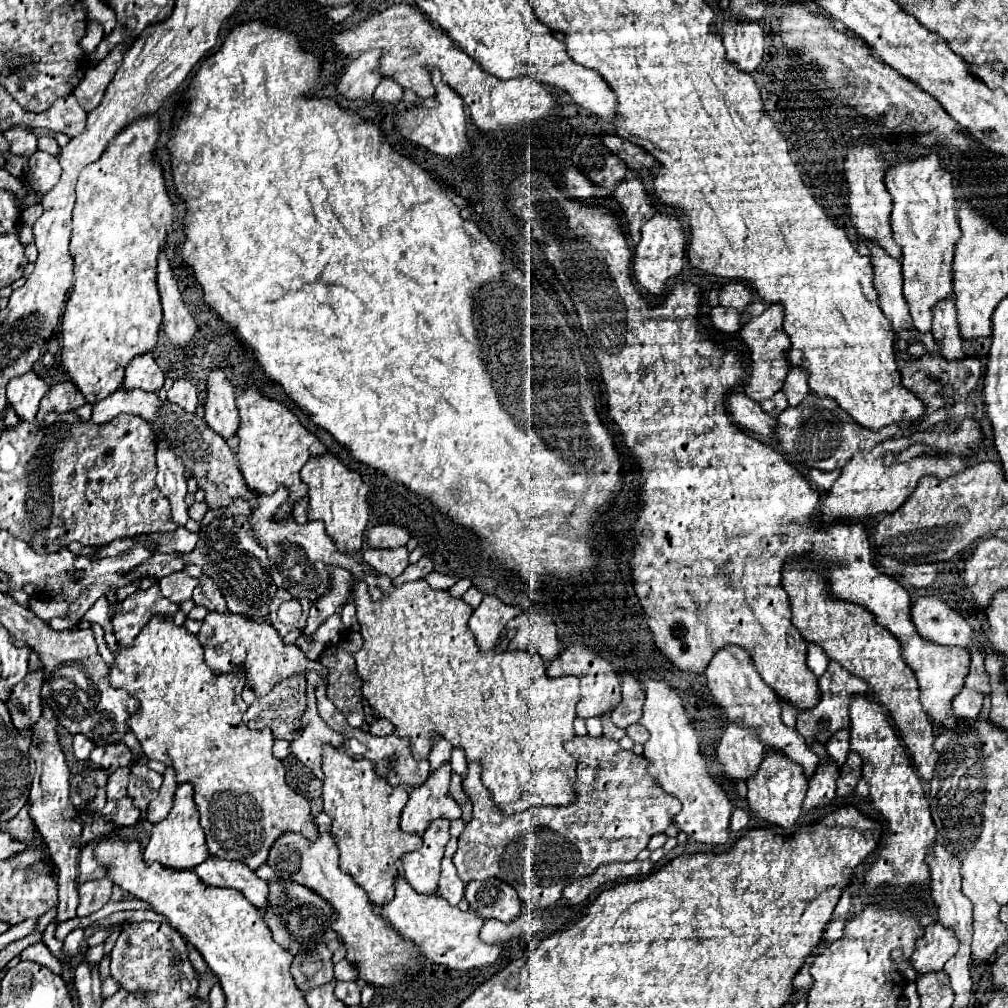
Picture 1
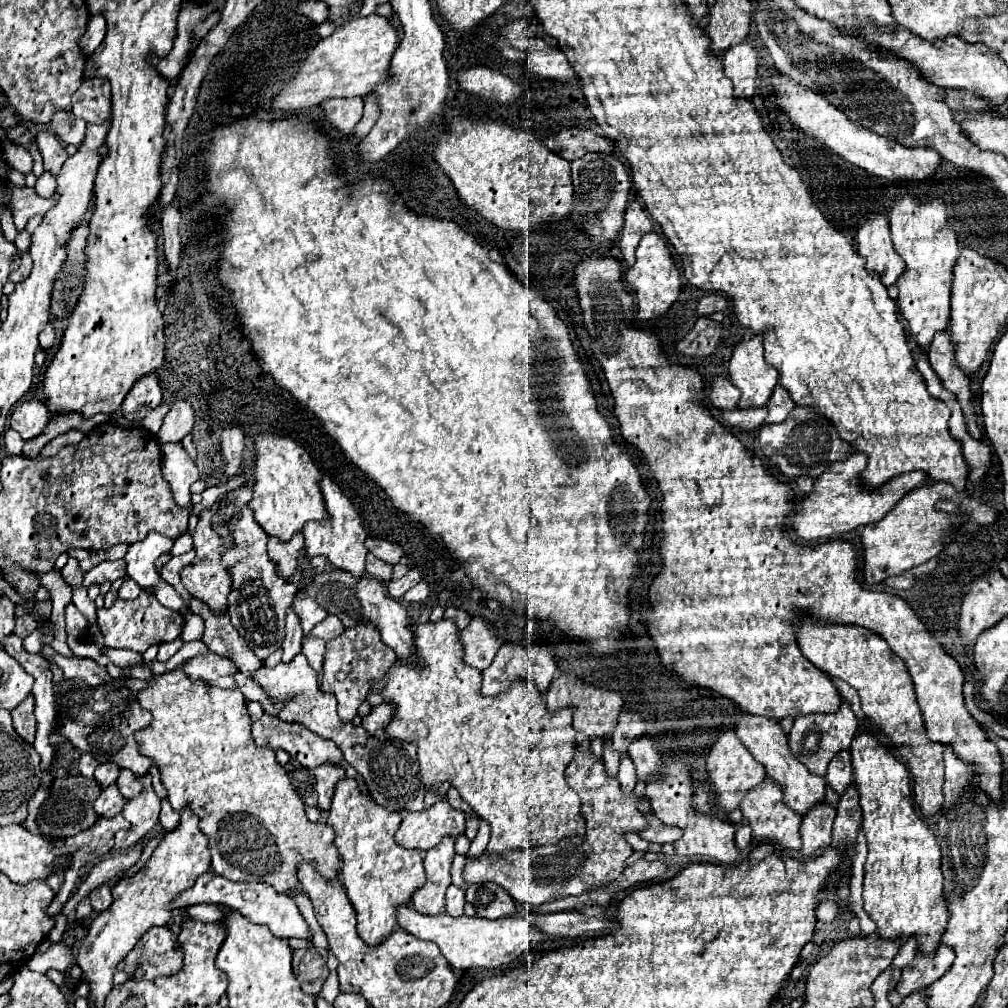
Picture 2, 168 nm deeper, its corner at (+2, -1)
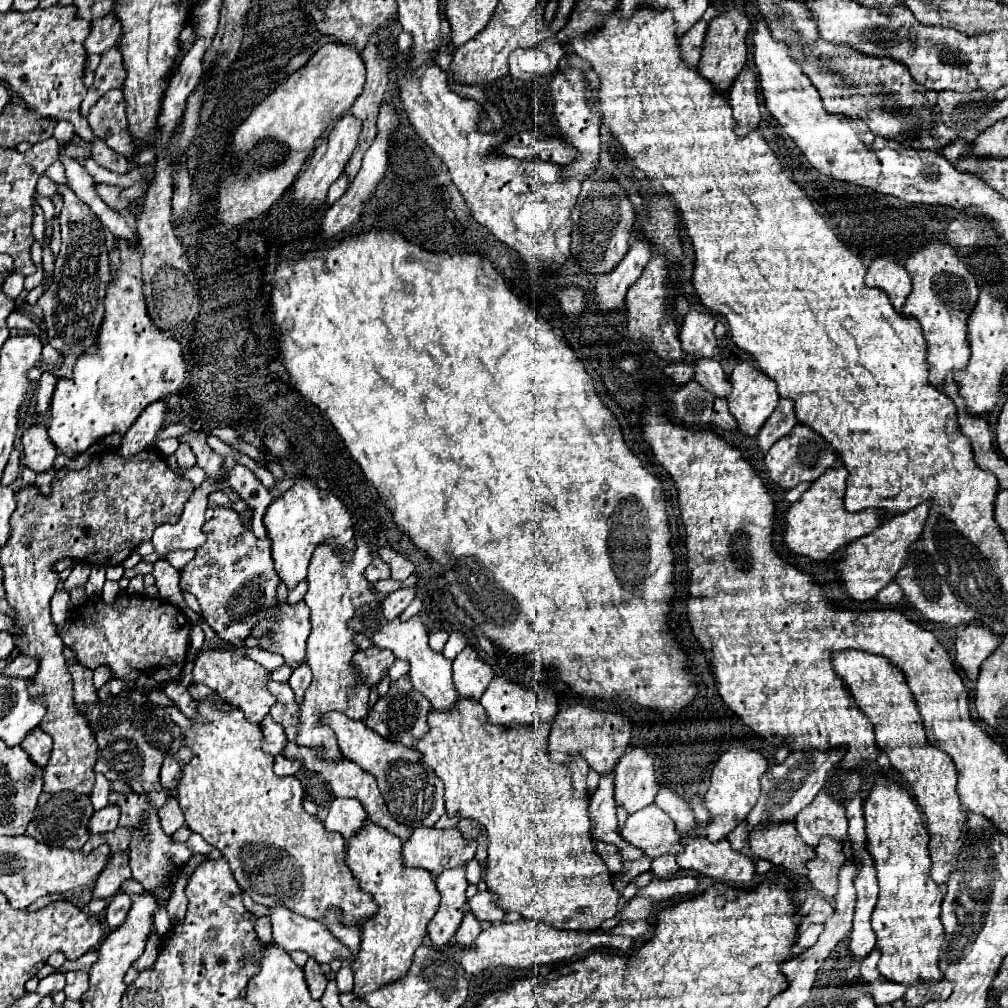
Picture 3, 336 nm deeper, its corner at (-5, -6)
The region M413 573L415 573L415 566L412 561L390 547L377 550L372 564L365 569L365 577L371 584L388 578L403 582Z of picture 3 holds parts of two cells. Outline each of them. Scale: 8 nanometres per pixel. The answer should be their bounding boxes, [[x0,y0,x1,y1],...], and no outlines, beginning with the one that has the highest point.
[[376,547,415,582],[365,554,391,584]]

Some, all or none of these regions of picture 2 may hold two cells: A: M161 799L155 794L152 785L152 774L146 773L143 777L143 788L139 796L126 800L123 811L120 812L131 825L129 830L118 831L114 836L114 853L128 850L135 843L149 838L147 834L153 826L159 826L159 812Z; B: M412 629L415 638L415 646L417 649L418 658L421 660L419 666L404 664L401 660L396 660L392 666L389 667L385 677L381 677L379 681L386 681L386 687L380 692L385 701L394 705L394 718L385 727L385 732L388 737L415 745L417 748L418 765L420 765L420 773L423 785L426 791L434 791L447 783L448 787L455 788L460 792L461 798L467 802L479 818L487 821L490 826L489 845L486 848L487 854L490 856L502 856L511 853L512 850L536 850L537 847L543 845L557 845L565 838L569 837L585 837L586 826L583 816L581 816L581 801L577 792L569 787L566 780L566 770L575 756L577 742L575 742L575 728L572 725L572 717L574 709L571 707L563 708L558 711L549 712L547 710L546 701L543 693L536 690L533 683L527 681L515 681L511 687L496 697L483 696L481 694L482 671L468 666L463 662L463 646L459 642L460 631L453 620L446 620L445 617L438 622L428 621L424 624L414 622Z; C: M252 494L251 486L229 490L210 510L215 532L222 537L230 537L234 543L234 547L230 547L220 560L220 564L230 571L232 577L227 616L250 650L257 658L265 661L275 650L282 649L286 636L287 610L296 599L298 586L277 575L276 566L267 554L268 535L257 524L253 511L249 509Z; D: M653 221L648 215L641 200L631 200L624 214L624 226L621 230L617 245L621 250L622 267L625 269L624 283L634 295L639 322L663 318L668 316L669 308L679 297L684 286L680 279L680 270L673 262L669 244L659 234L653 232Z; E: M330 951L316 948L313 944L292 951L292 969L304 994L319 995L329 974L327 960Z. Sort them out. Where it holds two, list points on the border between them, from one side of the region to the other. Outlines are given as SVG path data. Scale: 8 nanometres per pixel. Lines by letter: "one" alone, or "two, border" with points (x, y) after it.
A: one
B: one
C: one
D: two, border (652, 231), (648, 231), (640, 238), (634, 251), (635, 260), (632, 266), (625, 270)
E: one

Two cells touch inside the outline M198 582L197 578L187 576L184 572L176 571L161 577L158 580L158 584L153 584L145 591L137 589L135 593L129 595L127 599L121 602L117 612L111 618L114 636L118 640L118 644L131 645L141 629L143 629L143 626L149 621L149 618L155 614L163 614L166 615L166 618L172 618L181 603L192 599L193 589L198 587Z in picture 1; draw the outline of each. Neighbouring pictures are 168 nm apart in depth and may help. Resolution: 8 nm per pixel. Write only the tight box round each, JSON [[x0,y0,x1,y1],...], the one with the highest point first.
[[158,572,198,606],[112,584,178,645]]

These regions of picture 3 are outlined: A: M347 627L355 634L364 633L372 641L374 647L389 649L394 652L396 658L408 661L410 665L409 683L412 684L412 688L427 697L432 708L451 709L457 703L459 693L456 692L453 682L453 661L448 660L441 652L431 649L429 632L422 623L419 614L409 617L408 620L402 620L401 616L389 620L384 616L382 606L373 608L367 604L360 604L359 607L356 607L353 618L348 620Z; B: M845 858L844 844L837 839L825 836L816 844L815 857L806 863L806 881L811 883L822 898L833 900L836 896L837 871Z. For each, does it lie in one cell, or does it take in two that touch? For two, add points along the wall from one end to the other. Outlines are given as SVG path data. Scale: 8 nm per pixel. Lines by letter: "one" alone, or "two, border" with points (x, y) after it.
A: one
B: one

